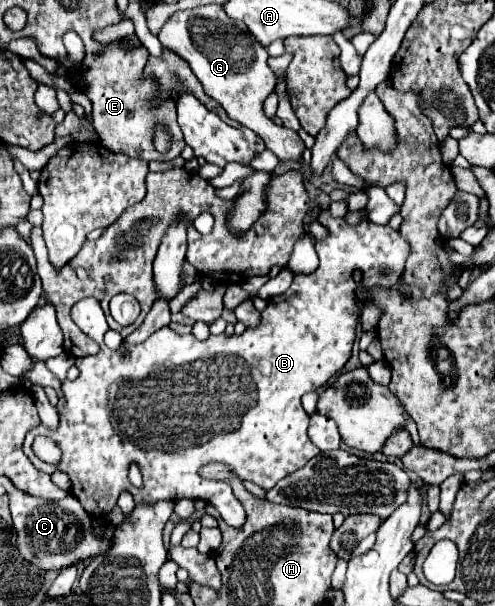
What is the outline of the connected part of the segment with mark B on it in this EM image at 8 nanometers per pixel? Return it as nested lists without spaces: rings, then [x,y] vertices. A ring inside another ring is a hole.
[[[329,211],[319,215],[319,223],[329,229],[329,237],[315,243],[319,267],[309,275],[295,275],[285,293],[267,301],[267,307],[261,313],[261,325],[257,329],[247,329],[239,337],[225,337],[225,333],[221,333],[199,341],[193,335],[179,335],[169,327],[163,327],[141,345],[131,347],[127,357],[121,357],[121,349],[111,351],[103,343],[103,335],[109,325],[99,301],[87,297],[75,303],[71,311],[73,321],[83,333],[95,339],[101,349],[97,355],[75,359],[75,367],[81,371],[79,377],[75,381],[63,381],[61,387],[67,405],[59,413],[59,429],[49,431],[47,427],[39,425],[27,433],[25,455],[31,459],[31,463],[49,475],[55,471],[67,473],[73,495],[81,501],[87,513],[95,517],[107,515],[117,503],[119,493],[127,489],[135,497],[135,503],[155,503],[159,499],[203,499],[217,507],[227,525],[241,527],[245,523],[245,511],[235,499],[231,485],[225,481],[205,479],[201,477],[199,469],[209,463],[223,463],[235,477],[249,479],[263,489],[271,489],[275,481],[301,469],[311,457],[319,455],[319,449],[307,435],[309,415],[301,405],[301,397],[307,391],[315,391],[325,385],[327,379],[341,371],[351,357],[357,317],[361,313],[353,273],[359,267],[369,267],[369,271],[363,271],[363,285],[391,287],[397,283],[405,267],[409,245],[389,225],[375,225],[369,219],[361,221],[359,225],[349,225],[345,219],[331,217]],[[129,431],[139,431],[139,439],[129,437]],[[39,435],[45,435],[59,445],[61,461],[57,465],[45,463],[33,453],[31,445]],[[131,463],[141,467],[141,489],[127,477]]]

